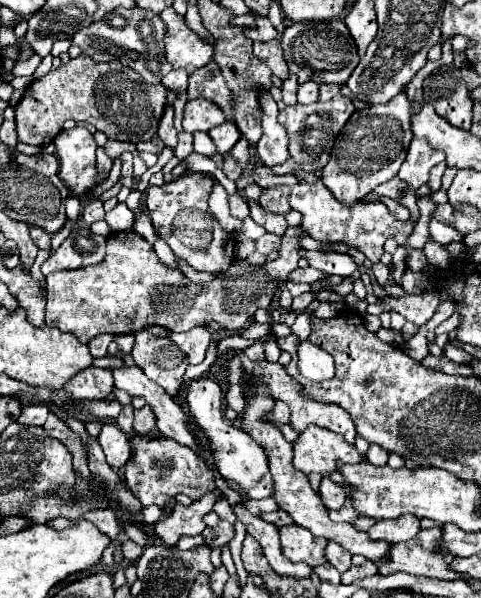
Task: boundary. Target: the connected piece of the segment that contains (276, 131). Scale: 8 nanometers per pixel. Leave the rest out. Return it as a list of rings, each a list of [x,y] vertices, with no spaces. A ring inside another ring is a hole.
[[[254,87],[254,91],[258,95],[258,103],[262,105],[262,129],[264,129],[256,145],[256,153],[266,167],[272,167],[288,159],[288,135],[284,125],[280,125],[276,119],[278,107],[270,91],[262,87]]]

